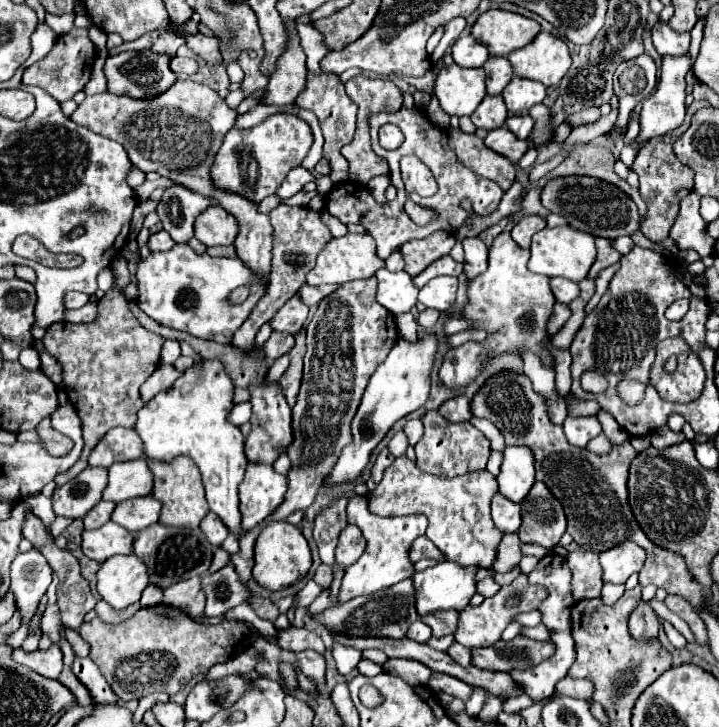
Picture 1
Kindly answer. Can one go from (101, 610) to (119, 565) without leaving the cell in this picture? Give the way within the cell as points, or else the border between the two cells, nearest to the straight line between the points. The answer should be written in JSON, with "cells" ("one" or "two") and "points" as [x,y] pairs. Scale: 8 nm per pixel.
{"cells":"two","points":[[99,599],[106,601],[110,606],[118,610],[127,608],[140,601]]}

